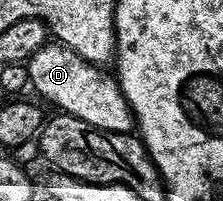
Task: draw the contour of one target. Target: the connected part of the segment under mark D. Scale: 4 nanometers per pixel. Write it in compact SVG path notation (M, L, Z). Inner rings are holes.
M60 43L45 44L29 58L27 66L28 84L42 97L42 102L50 101L51 104L58 105L56 108L60 112L83 119L83 123L91 123L91 127L116 133L128 133L134 128L133 113L121 86L117 84L116 76L102 66L93 65Z

